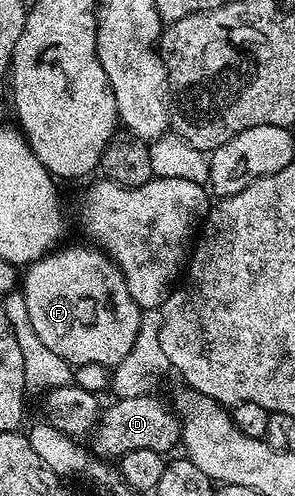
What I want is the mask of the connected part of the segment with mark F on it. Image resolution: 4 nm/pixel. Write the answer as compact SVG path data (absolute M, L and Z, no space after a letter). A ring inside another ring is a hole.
M90 245L87 246L71 246L68 250L63 250L64 248L56 248L43 258L38 258L36 262L33 262L30 266L26 267L24 274L27 275L25 275L24 278L22 275L21 293L25 300L25 306L28 308L29 323L32 325L32 331L36 334L37 340L41 340L41 343L44 344L46 348L49 348L49 351L56 353L61 360L67 362L72 368L89 364L90 362L108 368L114 368L121 365L122 362L126 360L126 357L129 355L129 350L133 348L134 341L137 339L141 311L138 304L133 300L133 296L129 296L129 288L125 284L125 276L120 272L116 262L111 261L102 250L92 248Z

